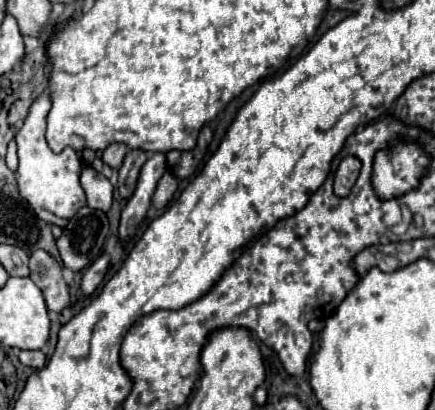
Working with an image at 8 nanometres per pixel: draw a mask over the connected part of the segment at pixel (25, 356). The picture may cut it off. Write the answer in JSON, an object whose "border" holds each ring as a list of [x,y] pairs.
{"border":[[[22,350],[18,358],[24,366],[30,366],[30,368],[42,368],[46,364],[46,356],[40,350]]]}

